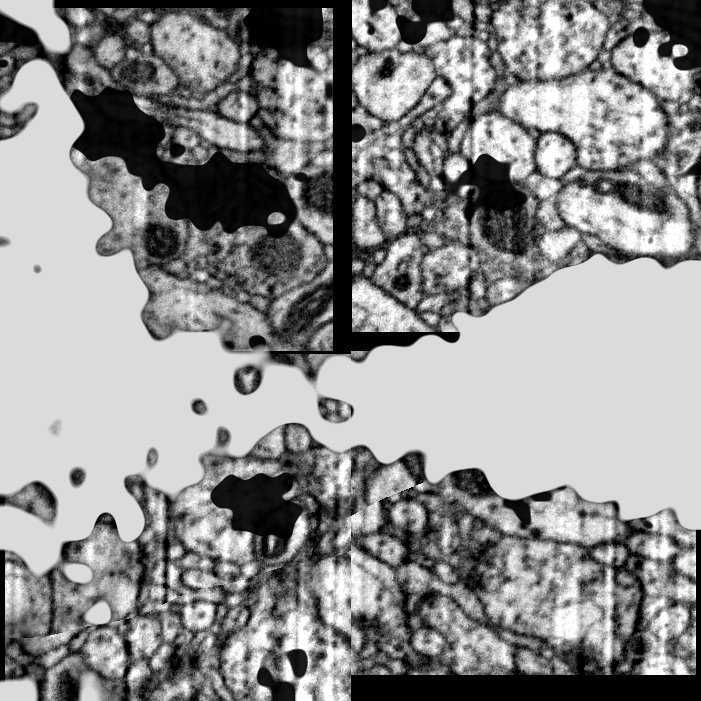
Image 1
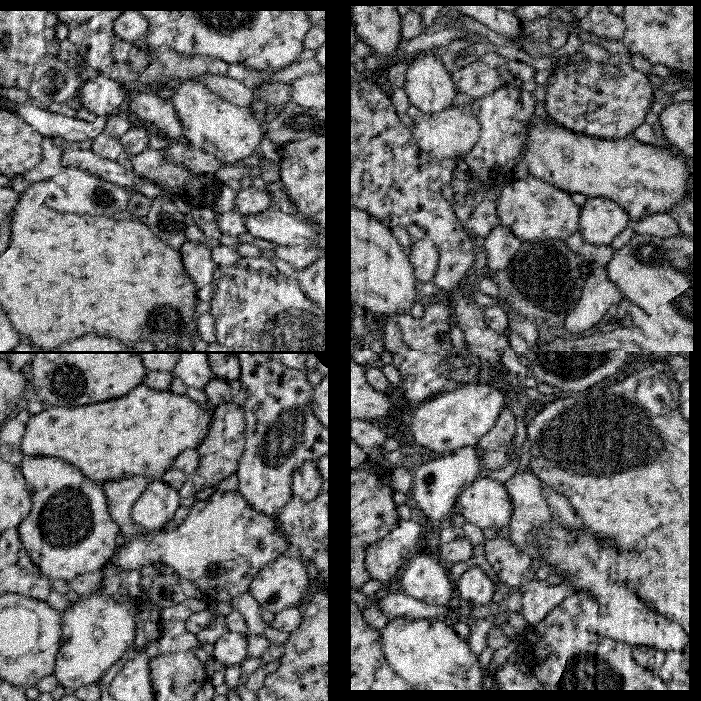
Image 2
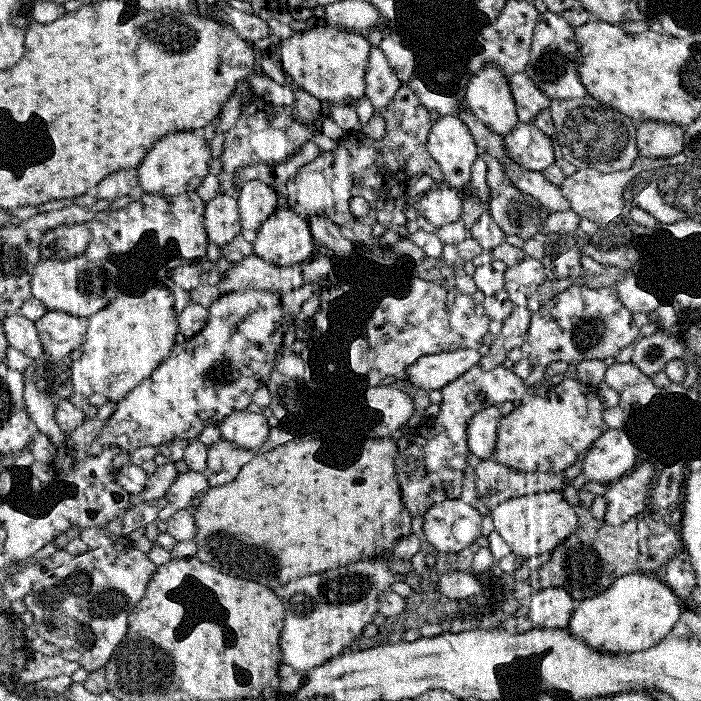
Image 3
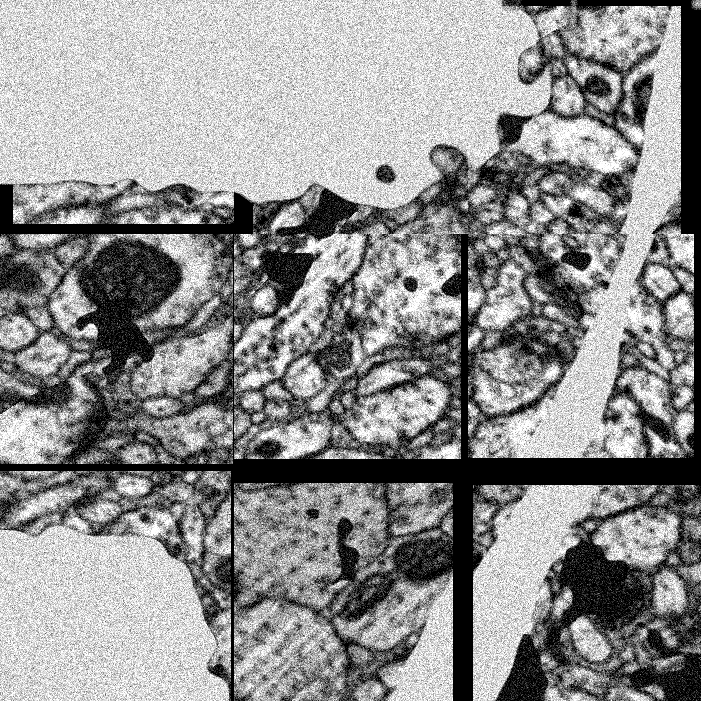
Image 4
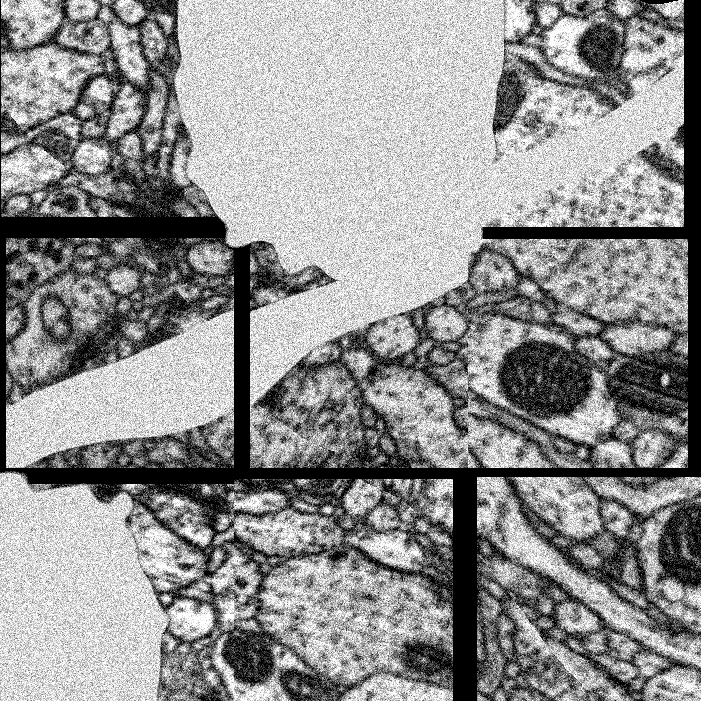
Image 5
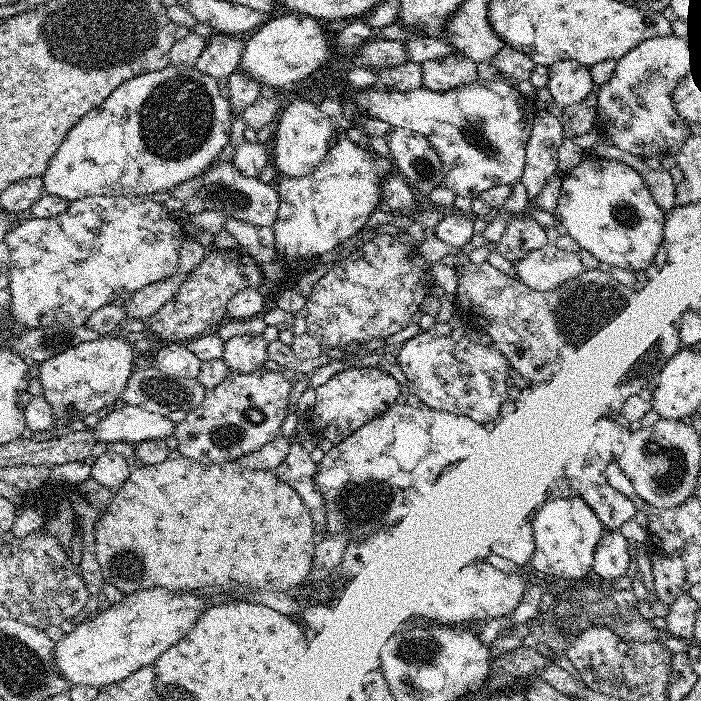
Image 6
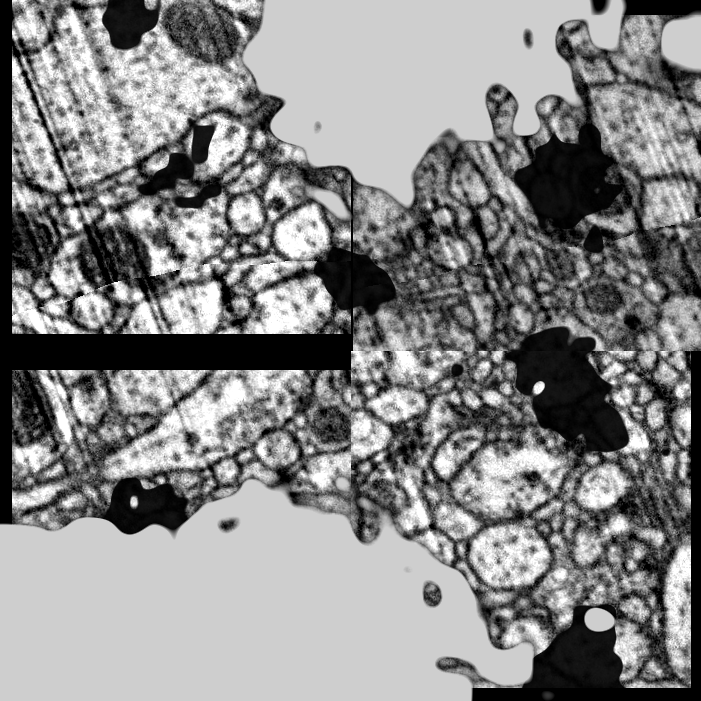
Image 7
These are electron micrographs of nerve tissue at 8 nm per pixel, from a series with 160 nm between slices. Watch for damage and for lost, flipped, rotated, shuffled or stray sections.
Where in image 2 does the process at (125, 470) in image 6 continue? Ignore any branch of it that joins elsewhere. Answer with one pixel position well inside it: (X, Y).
(195, 258)

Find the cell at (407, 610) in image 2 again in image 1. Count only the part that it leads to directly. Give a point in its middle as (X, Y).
(387, 549)

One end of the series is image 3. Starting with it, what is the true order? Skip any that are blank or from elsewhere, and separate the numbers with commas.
3, 7, 5, 4, 2, 1, 6

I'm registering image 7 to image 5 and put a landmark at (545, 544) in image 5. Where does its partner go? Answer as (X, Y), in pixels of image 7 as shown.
(158, 439)

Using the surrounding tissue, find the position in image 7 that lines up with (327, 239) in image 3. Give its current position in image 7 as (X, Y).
(344, 244)

